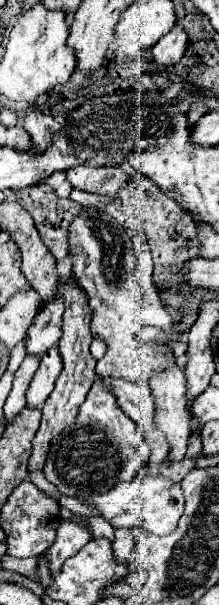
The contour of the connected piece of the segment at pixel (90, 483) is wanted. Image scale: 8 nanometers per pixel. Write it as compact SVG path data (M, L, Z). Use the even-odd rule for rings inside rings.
M96 380L82 404L82 414L52 440L44 476L62 494L86 498L94 492L110 490L118 482L132 480L138 470L146 472L148 456L150 448L144 442L140 428L120 410L116 398L100 384L100 380Z

